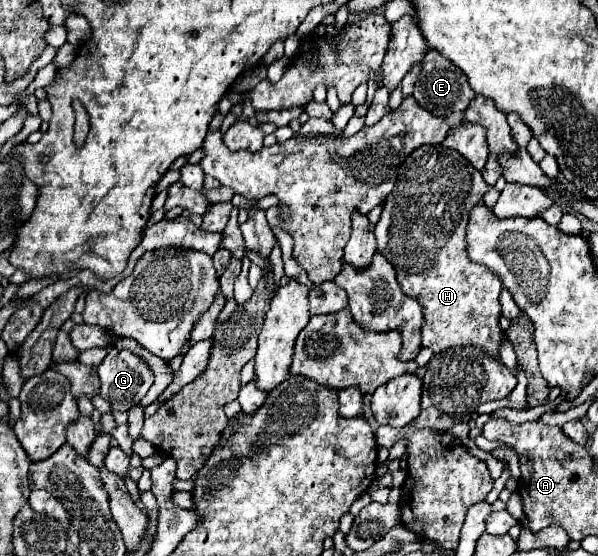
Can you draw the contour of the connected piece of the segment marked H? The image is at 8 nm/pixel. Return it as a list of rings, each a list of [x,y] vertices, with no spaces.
[[[424,145],[410,153],[402,163],[398,183],[386,197],[380,221],[374,227],[376,251],[382,251],[382,255],[394,265],[402,291],[416,299],[424,311],[422,347],[430,347],[434,353],[444,351],[446,347],[472,345],[490,351],[490,355],[496,355],[498,359],[500,337],[504,335],[498,325],[498,295],[502,291],[502,281],[494,275],[494,271],[480,263],[472,263],[466,255],[468,213],[482,201],[482,195],[488,189],[490,185],[484,181],[482,173],[476,171],[462,155],[442,145]]]

